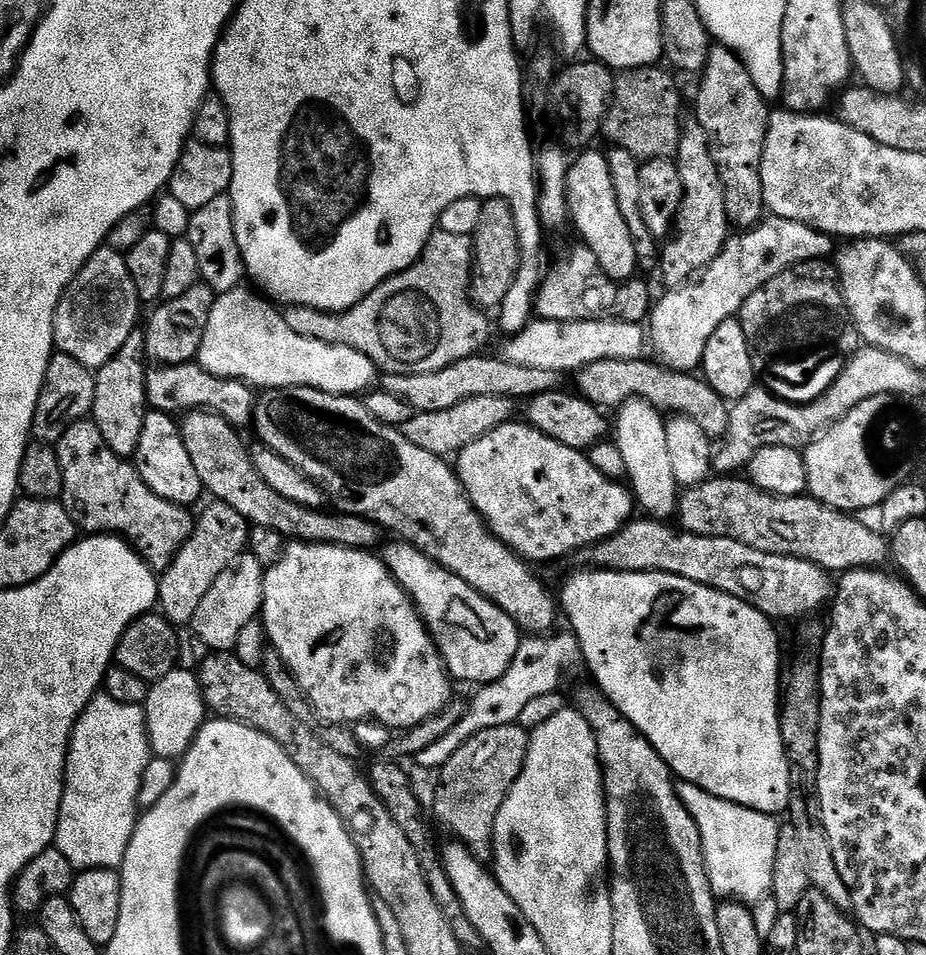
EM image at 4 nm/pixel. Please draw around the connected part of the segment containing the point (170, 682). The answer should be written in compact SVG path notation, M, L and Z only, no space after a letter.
M179 666L149 687L148 699L142 707L144 725L148 727L148 746L153 757L179 761L200 733L201 726L206 723L206 709L197 673Z

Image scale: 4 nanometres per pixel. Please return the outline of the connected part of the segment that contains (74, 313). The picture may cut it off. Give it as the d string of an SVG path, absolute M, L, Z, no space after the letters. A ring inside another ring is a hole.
M102 246L82 266L80 273L68 283L68 289L56 307L52 323L55 347L63 355L74 358L89 370L101 368L130 338L136 320L137 294L121 253Z

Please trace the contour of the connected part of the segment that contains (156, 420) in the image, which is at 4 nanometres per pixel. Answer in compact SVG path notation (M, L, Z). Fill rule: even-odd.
M149 411L145 415L142 434L136 447L134 467L148 489L166 502L192 506L202 496L198 470L194 470L194 462L190 462L190 454L180 438L177 421L169 413Z

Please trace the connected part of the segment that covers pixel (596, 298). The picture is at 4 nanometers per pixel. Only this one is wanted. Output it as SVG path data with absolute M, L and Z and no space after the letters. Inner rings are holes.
M577 243L552 269L547 269L541 279L539 289L534 299L534 312L541 320L557 320L558 322L574 322L575 320L599 320L615 314L617 317L636 322L645 315L648 300L648 288L633 278L621 287L615 280L611 280L596 264L591 250L584 243Z

